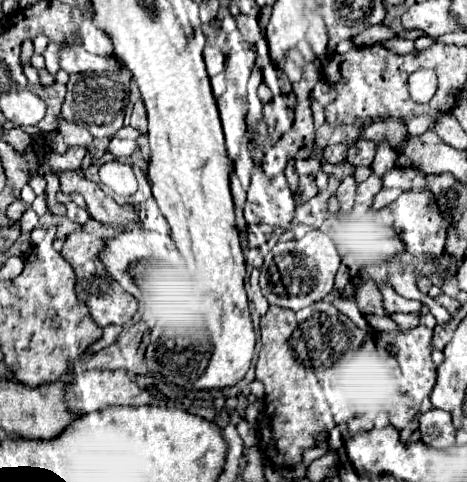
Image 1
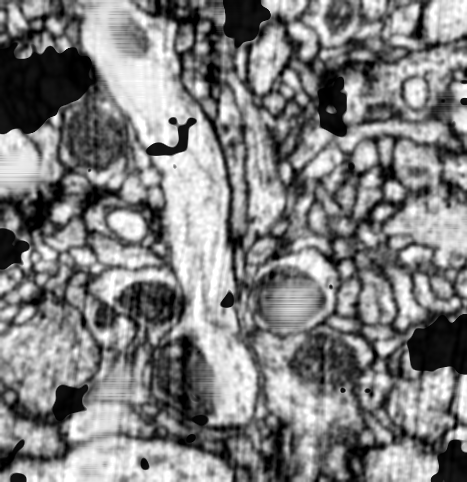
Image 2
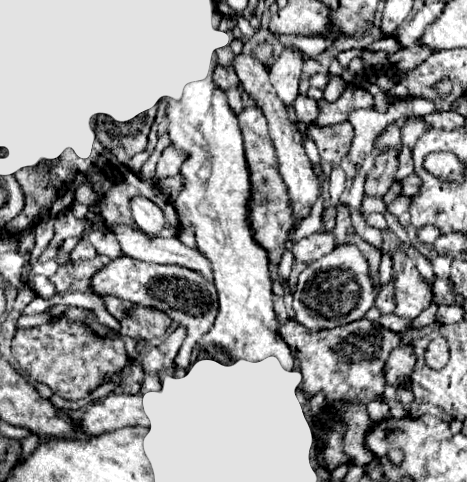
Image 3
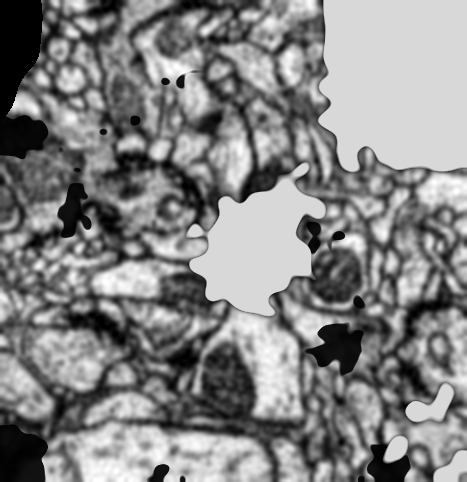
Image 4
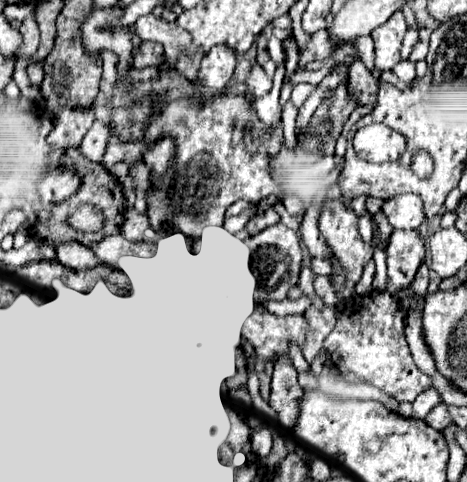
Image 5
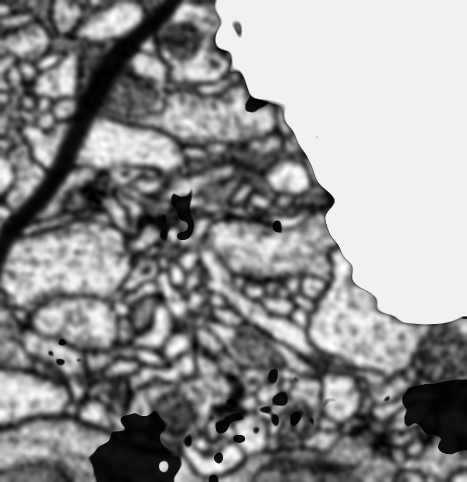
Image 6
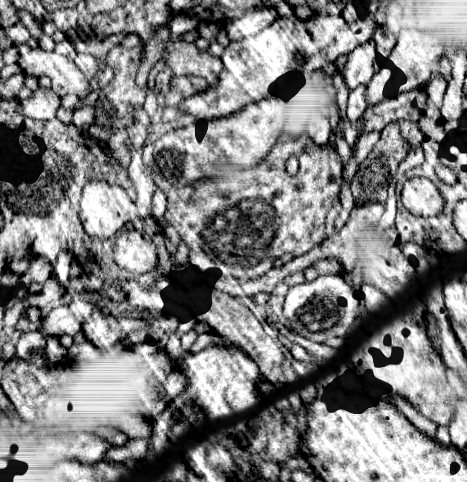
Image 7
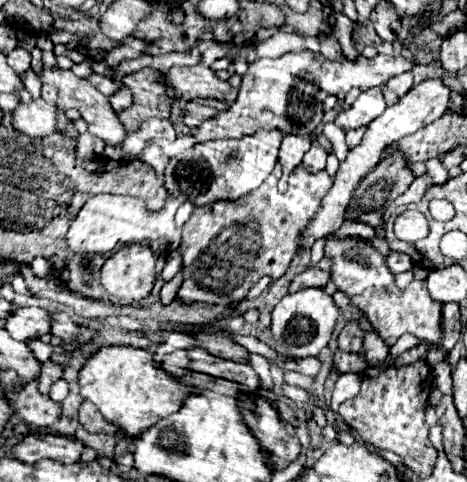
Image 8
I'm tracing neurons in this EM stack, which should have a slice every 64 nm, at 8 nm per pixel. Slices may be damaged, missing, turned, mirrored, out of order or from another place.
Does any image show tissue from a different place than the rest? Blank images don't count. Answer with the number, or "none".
6

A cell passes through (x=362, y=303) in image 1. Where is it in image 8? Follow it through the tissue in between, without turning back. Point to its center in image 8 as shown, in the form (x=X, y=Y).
(x=361, y=274)

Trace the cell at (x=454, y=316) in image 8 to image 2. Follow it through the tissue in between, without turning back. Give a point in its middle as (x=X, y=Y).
(x=443, y=289)

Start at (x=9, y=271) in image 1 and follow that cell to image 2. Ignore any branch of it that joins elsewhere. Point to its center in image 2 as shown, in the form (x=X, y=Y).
(x=30, y=310)

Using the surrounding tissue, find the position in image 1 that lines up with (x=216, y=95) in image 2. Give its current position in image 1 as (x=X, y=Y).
(x=228, y=70)

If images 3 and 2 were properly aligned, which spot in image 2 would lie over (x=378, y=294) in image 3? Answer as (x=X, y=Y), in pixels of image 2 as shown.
(x=337, y=301)

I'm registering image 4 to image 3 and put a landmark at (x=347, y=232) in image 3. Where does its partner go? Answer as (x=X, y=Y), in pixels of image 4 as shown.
(x=353, y=218)

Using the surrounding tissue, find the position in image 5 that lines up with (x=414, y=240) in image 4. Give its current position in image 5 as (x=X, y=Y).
(x=343, y=232)

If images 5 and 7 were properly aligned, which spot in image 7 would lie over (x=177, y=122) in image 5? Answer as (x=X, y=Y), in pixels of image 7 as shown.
(x=222, y=166)

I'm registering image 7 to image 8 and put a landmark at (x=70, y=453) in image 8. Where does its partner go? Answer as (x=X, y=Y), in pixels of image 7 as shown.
(x=83, y=455)

